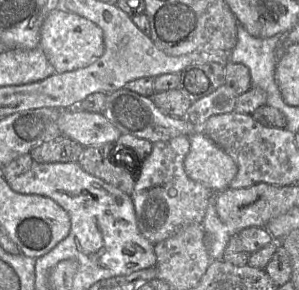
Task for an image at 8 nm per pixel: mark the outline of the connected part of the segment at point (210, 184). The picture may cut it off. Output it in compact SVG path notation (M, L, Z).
M201 131L190 136L184 169L190 179L214 192L229 188L238 171L235 161Z

